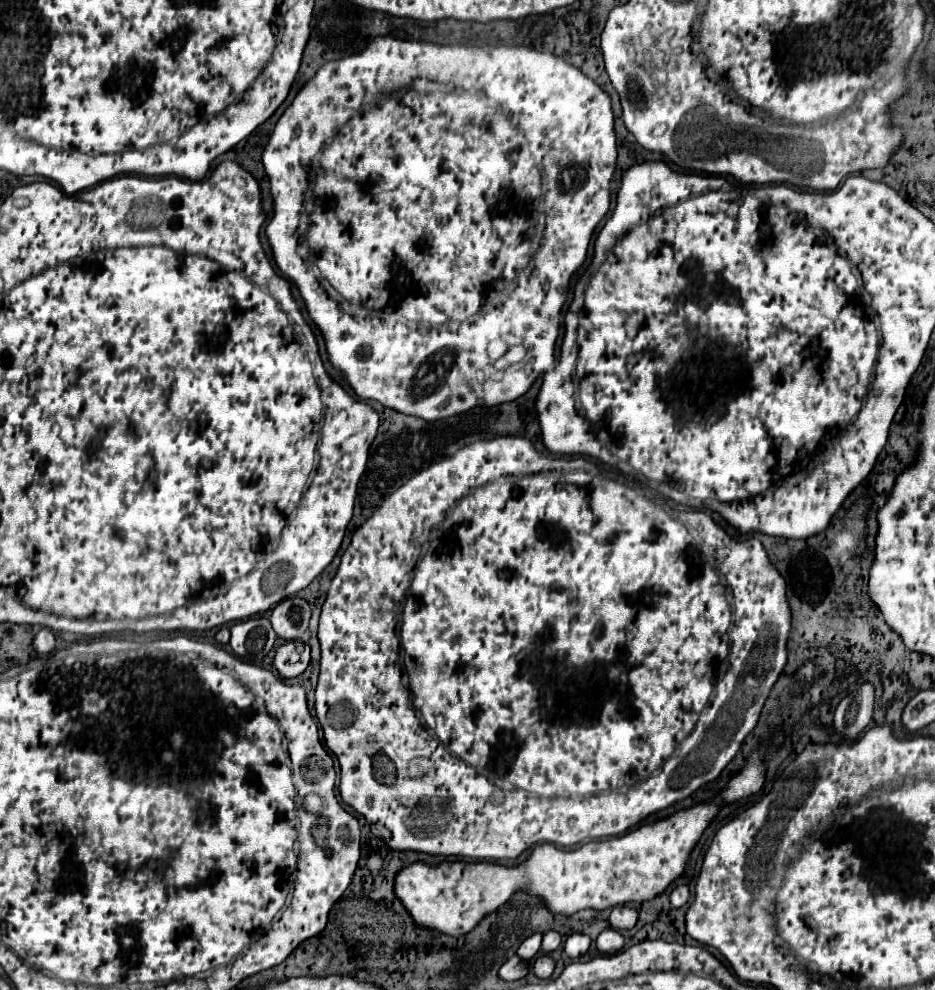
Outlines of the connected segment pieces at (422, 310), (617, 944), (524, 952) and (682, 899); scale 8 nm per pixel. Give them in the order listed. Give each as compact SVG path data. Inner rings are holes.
M379 36L371 42L371 46L367 46L359 54L339 58L339 60L331 60L317 70L317 74L297 92L293 102L287 106L283 116L277 120L275 130L269 136L269 142L267 142L267 146L263 150L263 156L261 156L265 174L267 174L269 184L271 184L271 198L273 198L273 218L265 226L265 236L267 236L267 242L271 246L271 254L273 254L273 260L275 260L277 268L281 270L281 274L289 282L293 282L299 288L299 294L305 302L309 318L321 330L323 340L325 340L325 348L327 348L327 354L329 354L329 362L343 374L343 378L347 380L347 384L353 388L353 392L359 398L377 400L385 408L421 418L425 422L435 422L435 420L443 420L443 418L449 418L449 416L469 412L473 408L491 408L491 406L499 406L499 404L505 404L505 402L513 402L513 400L521 398L543 372L553 368L555 342L557 342L557 336L559 336L559 320L561 320L563 304L567 300L569 282L571 282L573 274L583 266L583 262L587 258L591 236L593 236L597 224L605 218L605 214L609 212L609 206L611 206L611 186L609 186L609 182L611 182L615 166L617 166L617 140L615 140L613 124L615 124L615 116L613 116L611 98L609 98L607 92L603 92L591 78L587 78L583 72L579 72L579 68L565 62L563 58L557 58L549 52L531 50L527 46L471 46L461 44L442 46L432 42L423 43L399 40L391 38L391 36ZM441 80L444 83L441 86L450 87L450 89L445 90L449 92L433 90L433 84L441 82ZM375 92L389 92L389 96L393 100L397 100L397 108L381 110L379 106L375 106L375 102L373 102ZM317 152L321 152L321 158L319 158L319 168L317 168L317 178L315 178L313 192L317 194L319 204L315 206L315 210L311 214L311 226L313 228L309 228L305 240L309 242L311 254L317 258L317 268L319 268L321 276L339 292L341 298L345 298L351 304L359 304L359 302L369 300L369 298L385 296L391 302L391 308L399 316L403 316L407 320L407 324L387 324L383 320L351 318L351 316L343 314L339 304L325 294L323 286L315 280L315 276L311 272L307 272L307 268L299 268L301 258L295 252L295 246L299 242L297 222L299 222L299 216L303 212L303 192L307 188L305 166L315 158ZM543 192L547 192L547 196L545 196L545 214L547 214L545 236L543 236L543 242L541 242L539 250L533 256L535 258L535 270L531 272L529 279L525 279L525 271L523 272L523 270L531 260L531 240L529 240L527 230L531 226L531 218L541 214ZM517 276L519 277L515 282L515 288L509 296L509 300L501 308L489 308L489 310L481 312L483 306L485 306L485 300L487 300L487 290L493 286L493 282L495 280L511 282ZM447 324L459 326L459 332L449 332L449 338L439 338L437 332L441 332ZM497 338L505 340L507 344L521 344L527 350L527 356L521 362L523 368L513 370L513 378L505 378L501 372L497 372L489 364L487 344L491 340L497 340Z
M613 928L601 932L597 938L597 948L599 952L605 952L605 954L615 954L617 950L623 948L623 944L625 944L625 938Z
M535 932L535 934L527 936L527 938L523 940L523 944L519 946L517 956L523 958L523 960L531 960L531 958L539 952L539 948L541 948L541 938L543 938L541 932Z
M677 886L677 888L673 888L669 892L669 902L671 902L673 908L681 908L683 904L687 904L687 900L689 900L687 886Z

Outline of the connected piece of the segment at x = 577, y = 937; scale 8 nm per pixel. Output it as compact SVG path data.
M571 934L567 940L565 940L565 946L563 946L563 950L565 950L565 954L569 956L569 958L579 958L579 956L583 956L587 950L589 950L589 944L591 944L591 938L587 936L587 934Z

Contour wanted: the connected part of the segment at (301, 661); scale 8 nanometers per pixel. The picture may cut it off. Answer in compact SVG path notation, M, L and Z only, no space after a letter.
M285 642L275 650L273 660L277 672L283 678L299 676L309 664L309 644L303 642Z

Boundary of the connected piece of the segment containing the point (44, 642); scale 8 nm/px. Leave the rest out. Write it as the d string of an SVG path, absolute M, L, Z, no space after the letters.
M43 628L39 630L35 636L33 636L33 648L39 652L39 654L47 654L55 648L55 636L51 630Z

